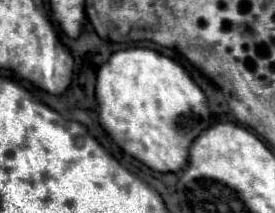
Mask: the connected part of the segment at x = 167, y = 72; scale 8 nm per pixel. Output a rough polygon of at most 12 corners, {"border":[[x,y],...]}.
{"border":[[151,48],[99,68],[99,124],[179,172],[211,124],[203,90]]}

